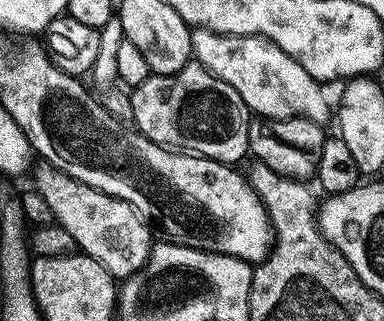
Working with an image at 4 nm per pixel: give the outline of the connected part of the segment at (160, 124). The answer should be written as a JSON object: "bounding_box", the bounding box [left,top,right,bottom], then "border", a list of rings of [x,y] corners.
{"bounding_box":[130,64,251,164],"border":[[[187,64],[174,74],[150,74],[139,86],[133,87],[130,99],[137,133],[152,140],[152,144],[163,146],[165,150],[198,154],[202,158],[227,164],[238,164],[242,157],[250,154],[248,128],[251,110],[246,107],[244,100],[240,100],[240,92],[236,92],[232,84],[224,84],[224,80],[212,76],[203,66]]]}

